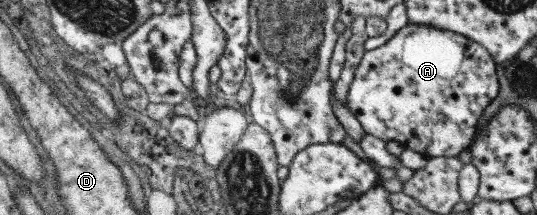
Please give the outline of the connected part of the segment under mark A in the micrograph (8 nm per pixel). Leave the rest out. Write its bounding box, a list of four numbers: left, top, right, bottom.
[347,23,501,159]

